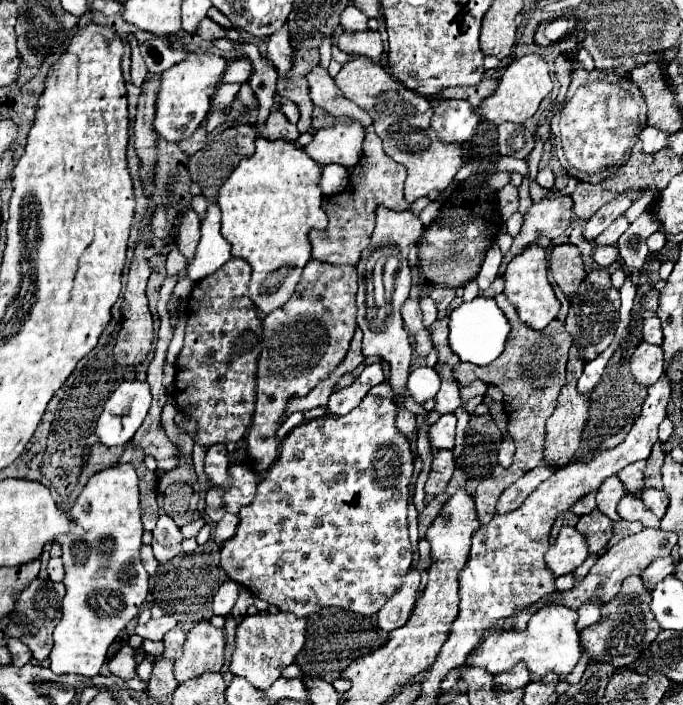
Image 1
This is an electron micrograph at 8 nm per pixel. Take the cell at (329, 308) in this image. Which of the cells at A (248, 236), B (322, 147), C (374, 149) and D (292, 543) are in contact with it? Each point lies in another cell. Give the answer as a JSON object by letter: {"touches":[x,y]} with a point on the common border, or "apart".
{"A":{"touches":[285,301]},"B":"apart","C":{"touches":[331,263]},"D":{"touches":[275,460]}}

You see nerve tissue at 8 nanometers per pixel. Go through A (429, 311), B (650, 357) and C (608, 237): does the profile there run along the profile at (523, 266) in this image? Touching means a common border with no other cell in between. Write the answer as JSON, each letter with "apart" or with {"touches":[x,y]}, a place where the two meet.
{"A":"apart","B":"apart","C":"apart"}

